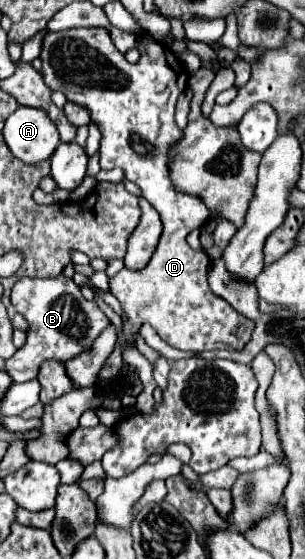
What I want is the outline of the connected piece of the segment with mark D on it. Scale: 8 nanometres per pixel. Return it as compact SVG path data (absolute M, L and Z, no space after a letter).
M68 29L68 31L58 31L58 33L48 33L48 35L44 37L42 53L40 53L44 83L46 83L52 91L62 91L62 93L66 95L68 101L74 101L74 103L78 103L78 105L88 107L90 113L92 113L92 121L98 123L98 127L100 127L100 131L102 131L102 143L100 143L100 167L102 167L102 169L114 169L114 167L120 167L120 169L124 171L126 179L130 179L132 183L136 183L136 185L140 187L142 195L144 195L144 197L150 201L150 205L158 211L160 221L162 221L162 225L164 225L164 231L162 231L162 235L160 235L158 247L156 247L152 259L148 261L148 265L146 265L144 269L140 269L140 271L130 271L130 269L124 267L118 275L114 275L114 277L110 279L110 293L120 301L122 311L124 311L124 313L122 313L122 333L124 333L124 341L118 341L118 343L116 343L116 349L112 351L112 355L108 357L108 361L104 363L104 367L118 367L118 369L122 369L122 365L124 365L124 357L122 357L124 347L126 347L126 345L134 345L134 335L138 333L138 329L140 329L144 323L150 323L150 325L156 329L156 333L160 335L161 339L169 343L171 346L178 347L178 349L184 351L196 351L196 353L202 353L202 351L214 351L214 349L236 349L236 351L240 351L242 347L246 347L246 343L250 341L250 337L252 337L252 333L254 333L254 321L250 321L250 319L246 319L244 315L240 315L232 305L228 305L224 299L220 299L218 295L214 295L214 293L210 291L210 287L208 287L208 267L210 267L210 259L208 259L208 255L202 255L202 253L194 251L194 249L186 243L188 233L194 231L194 229L198 229L198 227L202 227L202 225L210 219L210 211L206 211L206 205L204 205L198 197L194 197L194 195L182 195L182 191L178 191L178 189L172 187L170 167L168 167L170 147L174 147L174 143L178 143L178 139L182 139L182 131L180 131L180 129L176 127L176 123L174 123L174 105L176 105L178 95L188 87L188 71L182 67L182 63L180 63L180 59L176 57L176 53L172 53L170 47L166 47L166 45L162 45L162 43L156 43L150 33L141 36L137 42L138 51L140 51L140 59L138 59L138 63L128 63L128 61L124 59L124 55L114 47L114 43L112 43L112 39L110 39L110 35L108 35L106 29Z

